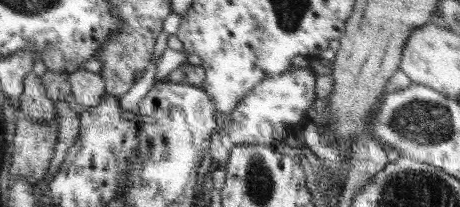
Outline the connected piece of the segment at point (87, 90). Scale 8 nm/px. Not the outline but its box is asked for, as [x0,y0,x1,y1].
[68,69,105,108]

